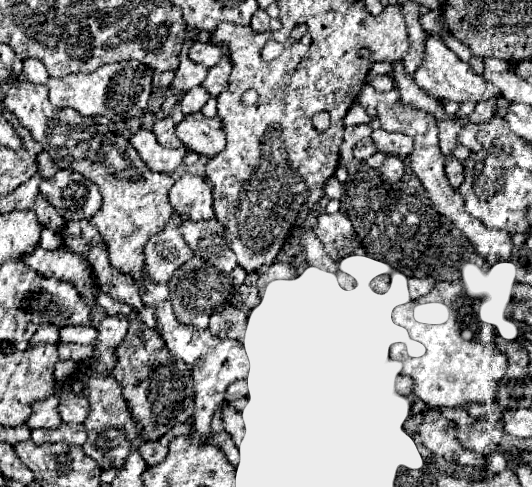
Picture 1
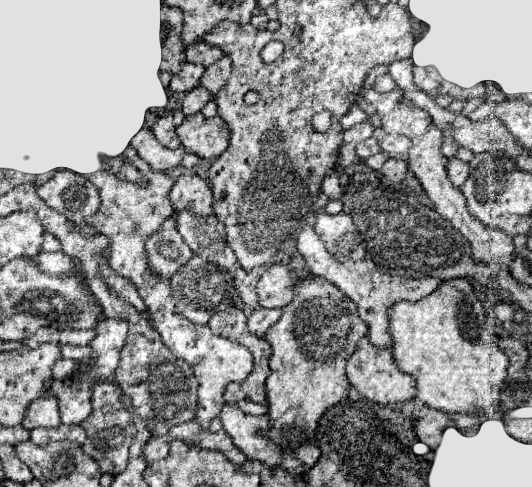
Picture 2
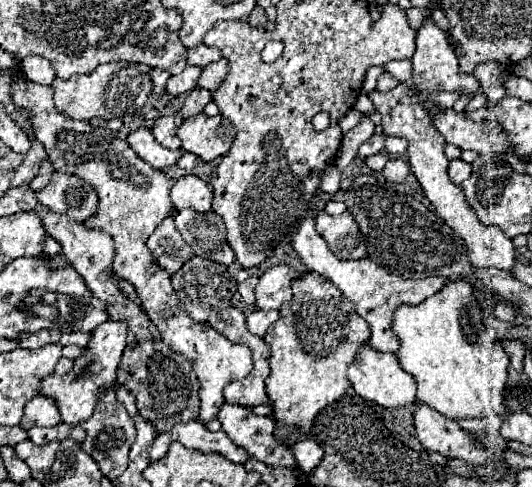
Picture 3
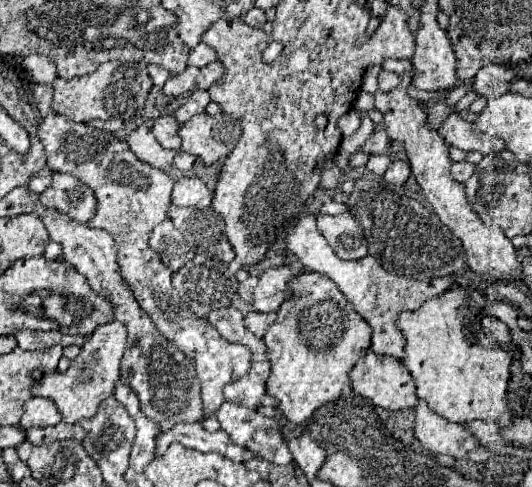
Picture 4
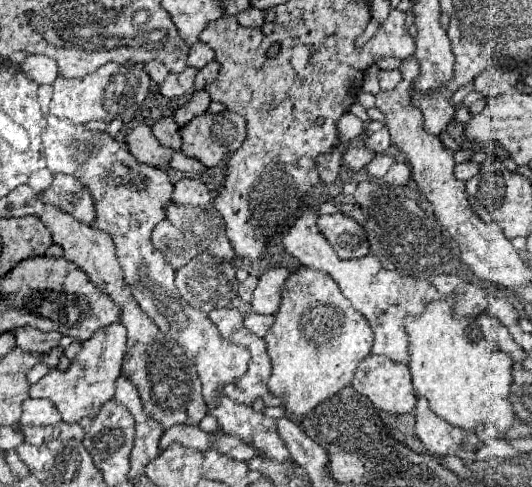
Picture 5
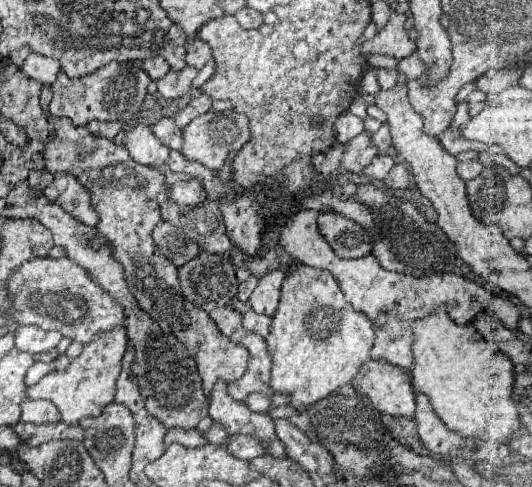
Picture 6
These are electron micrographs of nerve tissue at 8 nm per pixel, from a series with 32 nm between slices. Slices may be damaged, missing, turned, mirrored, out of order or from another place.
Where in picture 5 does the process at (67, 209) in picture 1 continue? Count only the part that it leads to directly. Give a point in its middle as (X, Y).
(67, 192)

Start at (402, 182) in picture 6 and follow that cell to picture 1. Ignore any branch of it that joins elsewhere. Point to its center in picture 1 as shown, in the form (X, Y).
(393, 168)

